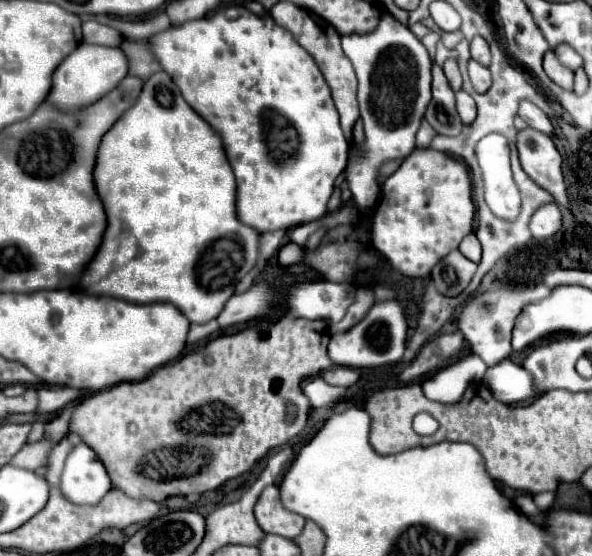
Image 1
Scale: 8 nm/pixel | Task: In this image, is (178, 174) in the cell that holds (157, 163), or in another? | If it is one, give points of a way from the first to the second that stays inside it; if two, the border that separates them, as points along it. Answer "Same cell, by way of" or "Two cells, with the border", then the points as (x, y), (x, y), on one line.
Same cell, by way of (169, 165)

